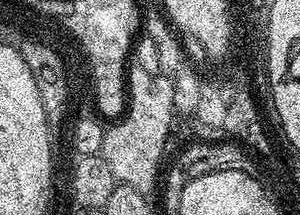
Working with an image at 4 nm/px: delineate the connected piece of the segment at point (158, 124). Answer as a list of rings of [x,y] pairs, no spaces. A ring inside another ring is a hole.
[[[135,65],[127,71],[126,109],[105,129],[99,153],[106,164],[110,164],[110,172],[114,172],[119,185],[134,188],[145,196],[151,195],[152,189],[157,189],[158,183],[154,181],[153,174],[164,141],[164,131],[167,130],[171,99],[172,93],[164,79],[141,73]]]

